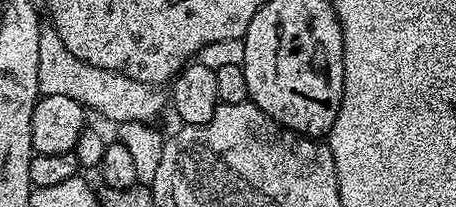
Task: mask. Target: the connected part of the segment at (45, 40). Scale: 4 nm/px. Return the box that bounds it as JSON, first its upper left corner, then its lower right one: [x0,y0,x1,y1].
[36,26,168,126]

